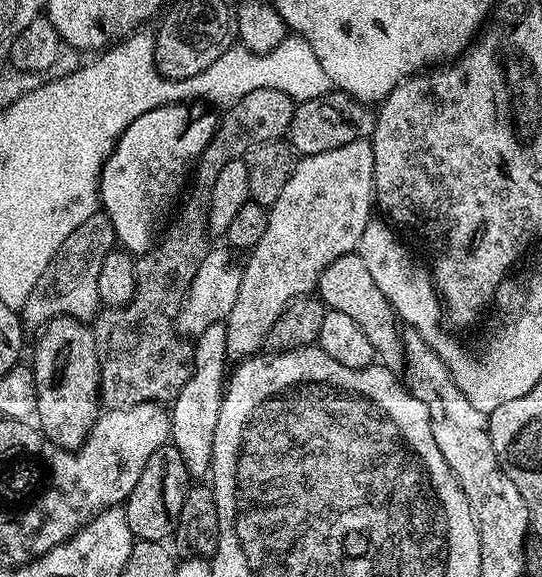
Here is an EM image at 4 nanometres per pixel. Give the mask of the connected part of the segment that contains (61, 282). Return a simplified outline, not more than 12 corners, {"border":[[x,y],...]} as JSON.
{"border":[[104,214],[78,223],[20,309],[27,329],[93,321],[115,251]]}

